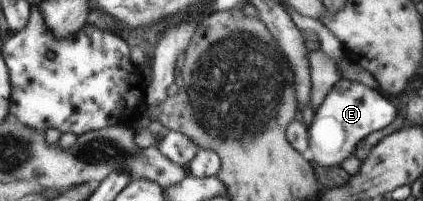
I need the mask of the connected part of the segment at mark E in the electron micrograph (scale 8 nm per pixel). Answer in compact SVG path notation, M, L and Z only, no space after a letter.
M342 78L336 83L316 111L313 122L309 125L311 144L308 157L314 165L324 167L335 166L354 155L363 137L386 127L397 115L394 104L384 93L348 78Z

